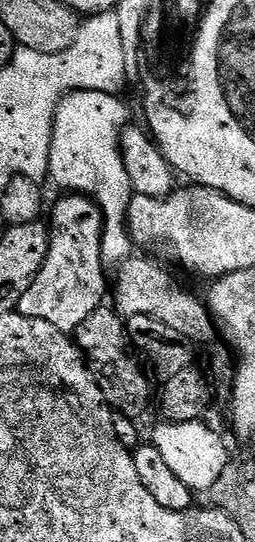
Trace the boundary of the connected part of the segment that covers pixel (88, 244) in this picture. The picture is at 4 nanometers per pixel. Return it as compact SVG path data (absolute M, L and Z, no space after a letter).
M66 193L62 197L48 211L48 257L44 257L44 265L32 285L28 285L28 293L20 297L16 311L74 333L97 307L103 306L102 298L108 295L108 271L102 262L103 217L98 203L84 194Z

